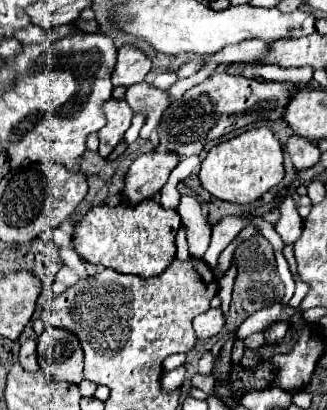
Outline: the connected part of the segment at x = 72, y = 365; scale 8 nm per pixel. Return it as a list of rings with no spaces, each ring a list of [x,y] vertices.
[[[45,328],[37,344],[39,364],[49,378],[79,384],[83,380],[83,350],[71,330]]]

